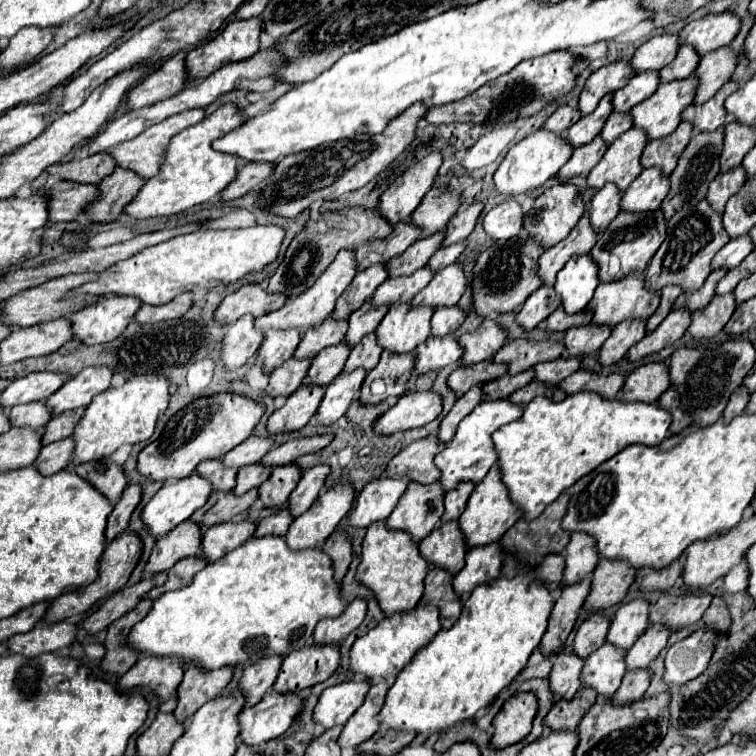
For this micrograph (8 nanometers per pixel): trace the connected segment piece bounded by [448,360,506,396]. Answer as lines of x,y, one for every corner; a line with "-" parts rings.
486,360
486,362
474,364
472,368
456,368
448,376
448,388
458,396
464,396
470,388
482,386
484,382
492,382
504,374
506,372
502,364
492,364
490,360

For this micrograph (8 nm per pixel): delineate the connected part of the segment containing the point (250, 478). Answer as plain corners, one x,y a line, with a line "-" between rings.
254,464
252,468
242,468
242,470
238,470
238,474
236,474
236,486
234,486
232,494
242,496
242,494
246,494
248,490
258,488
264,480
268,480
270,472
272,472
270,468
264,468
264,466
260,466
260,464

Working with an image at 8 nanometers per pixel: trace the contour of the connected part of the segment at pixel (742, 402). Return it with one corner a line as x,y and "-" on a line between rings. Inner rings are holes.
744,388
740,390
736,390
736,392
732,392
732,396
730,396
730,400
728,400
728,406
726,406
726,410
724,410
724,422
730,422
734,416
738,416
738,414
742,414
744,412
744,408
746,408
746,404
748,404
748,400
750,400
750,394
748,392
744,392

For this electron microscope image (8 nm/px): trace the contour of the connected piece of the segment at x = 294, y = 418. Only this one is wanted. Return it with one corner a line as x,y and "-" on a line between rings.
300,386
294,394
288,396
286,404
268,418
266,430
270,434
284,434
304,428
316,414
322,396
324,390
318,386

